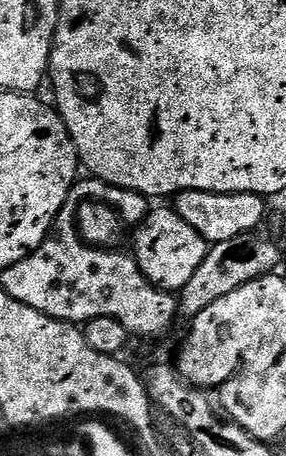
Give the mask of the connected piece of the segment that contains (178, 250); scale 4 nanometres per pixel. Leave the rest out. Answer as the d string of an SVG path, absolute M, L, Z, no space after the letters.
M170 206L155 207L135 232L138 233L134 236L132 255L148 282L168 293L181 293L182 288L188 286L192 274L196 274L200 262L204 262L208 251L206 240L196 234L196 230L192 230L192 226L188 226L188 222L184 222L184 218L180 218Z

